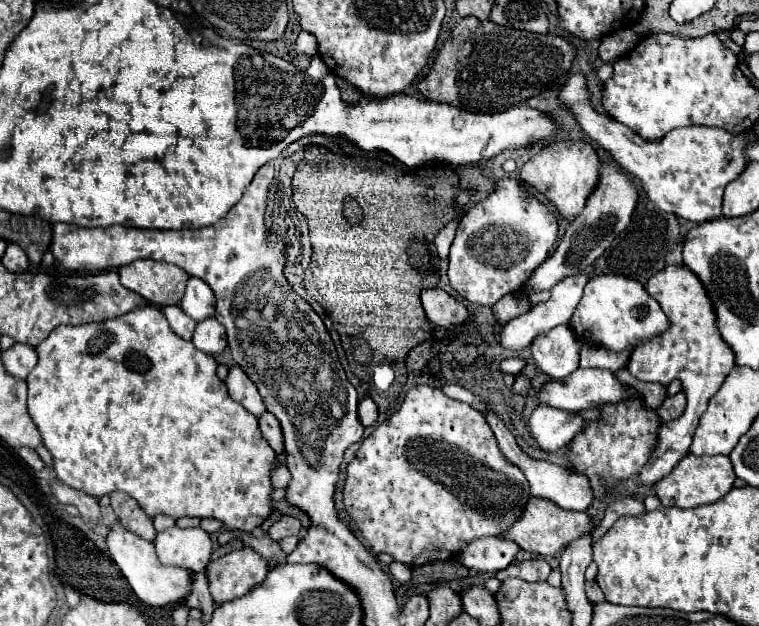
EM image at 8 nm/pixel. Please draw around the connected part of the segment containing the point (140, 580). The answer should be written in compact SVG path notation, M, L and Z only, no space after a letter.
M114 523L108 529L110 531L106 535L106 553L118 565L122 575L130 577L128 583L142 603L152 605L152 607L164 607L164 605L176 605L190 595L190 587L192 587L190 571L172 567L172 565L162 565L156 559L154 545L150 541L142 539L140 535L134 535L132 531L128 531L124 525Z

